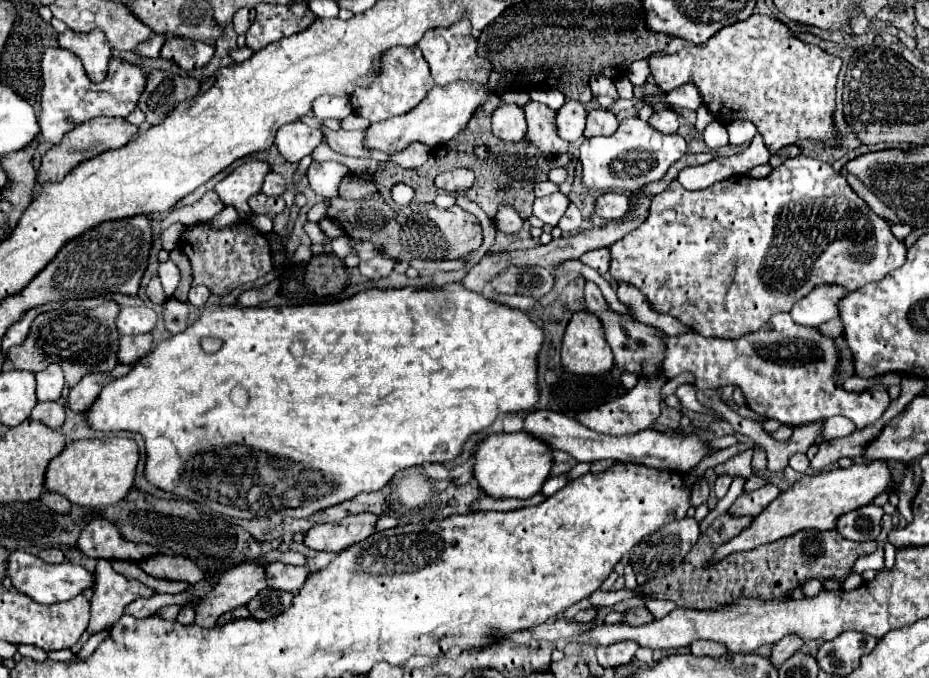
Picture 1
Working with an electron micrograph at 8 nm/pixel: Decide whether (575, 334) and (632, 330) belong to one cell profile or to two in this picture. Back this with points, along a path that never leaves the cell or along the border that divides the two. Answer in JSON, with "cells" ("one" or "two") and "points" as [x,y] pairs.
{"cells":"two","points":[[585,309],[590,311],[590,313],[596,314],[601,319],[607,342],[611,346],[615,357],[615,368]]}

